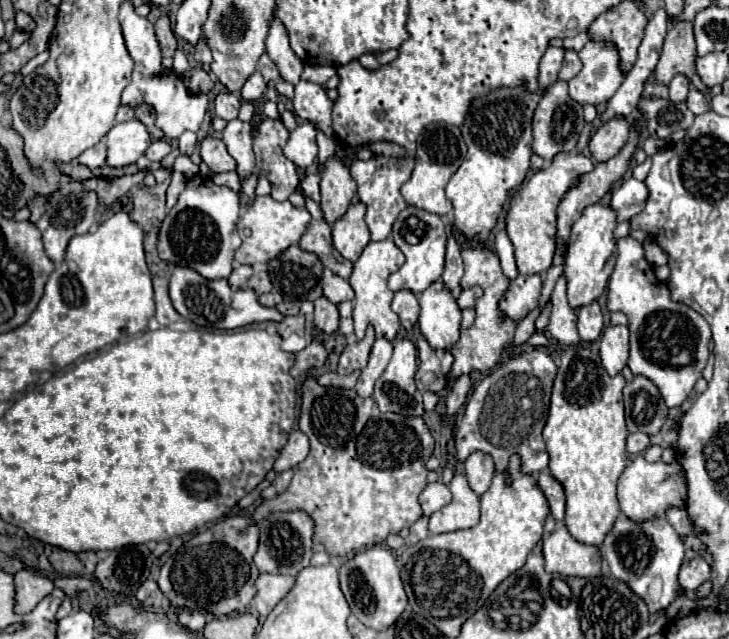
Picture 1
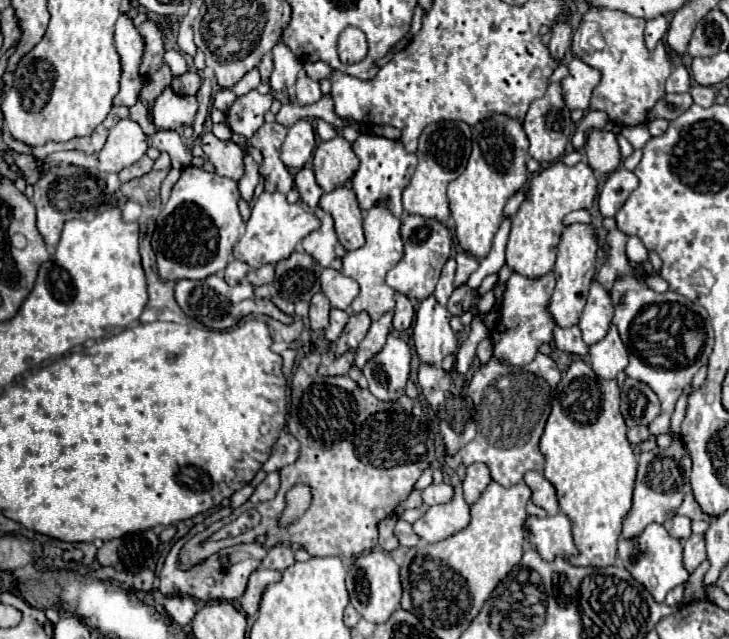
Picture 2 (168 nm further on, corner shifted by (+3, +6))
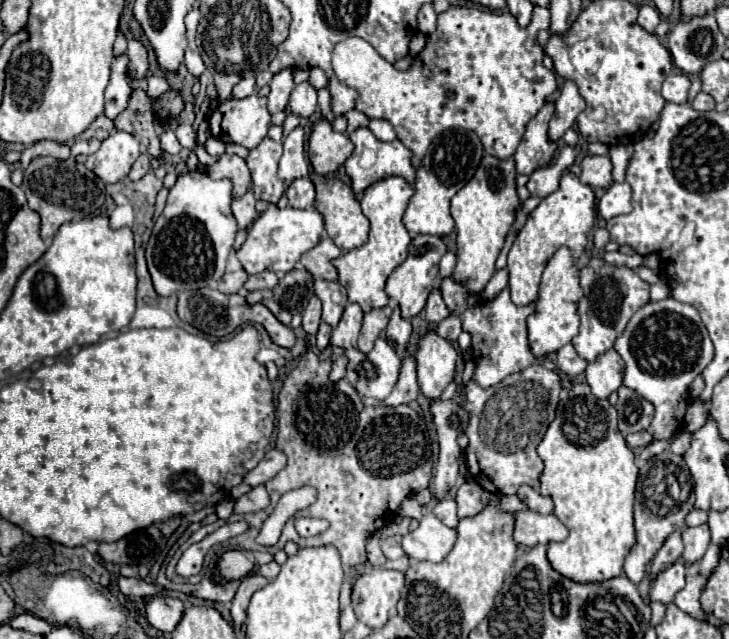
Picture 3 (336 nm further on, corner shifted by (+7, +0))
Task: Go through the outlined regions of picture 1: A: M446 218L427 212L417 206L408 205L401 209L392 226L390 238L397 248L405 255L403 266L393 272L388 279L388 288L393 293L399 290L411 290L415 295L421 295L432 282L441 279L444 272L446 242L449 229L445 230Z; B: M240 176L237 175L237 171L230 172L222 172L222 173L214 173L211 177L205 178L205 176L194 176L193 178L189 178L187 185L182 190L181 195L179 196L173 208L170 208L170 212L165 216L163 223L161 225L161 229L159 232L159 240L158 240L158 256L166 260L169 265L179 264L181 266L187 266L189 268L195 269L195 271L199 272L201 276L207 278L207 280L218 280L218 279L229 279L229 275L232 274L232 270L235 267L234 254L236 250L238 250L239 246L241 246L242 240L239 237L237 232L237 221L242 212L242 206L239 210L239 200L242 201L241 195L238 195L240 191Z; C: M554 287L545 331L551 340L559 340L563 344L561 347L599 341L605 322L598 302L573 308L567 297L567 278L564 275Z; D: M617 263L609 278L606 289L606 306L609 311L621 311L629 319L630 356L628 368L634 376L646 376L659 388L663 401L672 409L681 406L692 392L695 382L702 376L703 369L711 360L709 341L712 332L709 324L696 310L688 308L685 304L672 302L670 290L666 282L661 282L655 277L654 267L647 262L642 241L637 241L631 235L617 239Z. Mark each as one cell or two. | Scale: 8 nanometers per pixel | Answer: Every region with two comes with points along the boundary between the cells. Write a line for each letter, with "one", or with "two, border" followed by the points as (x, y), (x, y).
A: one
B: two, border (211, 176), (215, 183), (226, 185), (237, 193)
C: two, border (576, 309), (575, 327), (582, 342)
D: one

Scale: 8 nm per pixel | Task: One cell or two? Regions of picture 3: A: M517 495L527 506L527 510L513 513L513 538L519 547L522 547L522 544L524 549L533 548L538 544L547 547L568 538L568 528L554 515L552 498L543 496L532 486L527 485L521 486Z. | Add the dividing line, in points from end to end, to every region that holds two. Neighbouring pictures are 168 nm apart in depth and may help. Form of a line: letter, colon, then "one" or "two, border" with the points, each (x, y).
A: two, border (527, 509), (538, 511), (544, 515), (553, 513)

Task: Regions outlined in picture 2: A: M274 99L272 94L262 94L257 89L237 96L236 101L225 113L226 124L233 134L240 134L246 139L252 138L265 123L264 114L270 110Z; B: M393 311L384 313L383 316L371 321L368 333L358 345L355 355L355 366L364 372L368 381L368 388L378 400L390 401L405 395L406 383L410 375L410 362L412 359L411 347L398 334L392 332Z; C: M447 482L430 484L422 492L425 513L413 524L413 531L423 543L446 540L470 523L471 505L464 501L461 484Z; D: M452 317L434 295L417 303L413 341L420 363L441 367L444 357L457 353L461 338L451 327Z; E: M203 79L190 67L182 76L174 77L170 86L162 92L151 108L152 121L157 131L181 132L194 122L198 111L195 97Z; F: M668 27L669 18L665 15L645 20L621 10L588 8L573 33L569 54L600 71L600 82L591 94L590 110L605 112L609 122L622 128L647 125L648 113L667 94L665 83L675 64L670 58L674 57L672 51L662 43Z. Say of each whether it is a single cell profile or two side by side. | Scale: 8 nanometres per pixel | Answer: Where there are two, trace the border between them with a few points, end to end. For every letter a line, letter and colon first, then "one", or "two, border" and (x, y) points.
A: one
B: two, border (391, 331), (386, 336), (381, 348), (361, 369)
C: two, border (454, 484), (453, 496), (449, 501), (424, 508)
D: one
E: two, border (168, 87), (179, 95), (194, 96)
F: two, border (646, 20), (643, 28), (645, 45), (652, 49), (662, 43)

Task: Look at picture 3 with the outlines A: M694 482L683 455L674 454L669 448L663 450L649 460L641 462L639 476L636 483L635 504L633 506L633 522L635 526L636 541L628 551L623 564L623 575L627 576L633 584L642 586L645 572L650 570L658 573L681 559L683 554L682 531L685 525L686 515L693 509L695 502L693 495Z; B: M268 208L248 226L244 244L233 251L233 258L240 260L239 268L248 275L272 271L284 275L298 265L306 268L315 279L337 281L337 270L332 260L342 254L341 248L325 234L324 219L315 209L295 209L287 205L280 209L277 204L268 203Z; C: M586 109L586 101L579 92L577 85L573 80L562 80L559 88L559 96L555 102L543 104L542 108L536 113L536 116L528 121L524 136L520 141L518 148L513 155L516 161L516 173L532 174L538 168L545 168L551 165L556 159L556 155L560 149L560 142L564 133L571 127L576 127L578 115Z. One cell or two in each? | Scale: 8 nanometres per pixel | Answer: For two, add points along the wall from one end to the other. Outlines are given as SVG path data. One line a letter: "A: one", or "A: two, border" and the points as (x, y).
A: two, border (682, 529), (676, 529), (665, 539), (650, 561), (650, 569)
B: two, border (324, 233), (299, 258), (299, 264)
C: two, border (555, 102), (554, 112), (548, 123), (547, 135), (559, 142)

